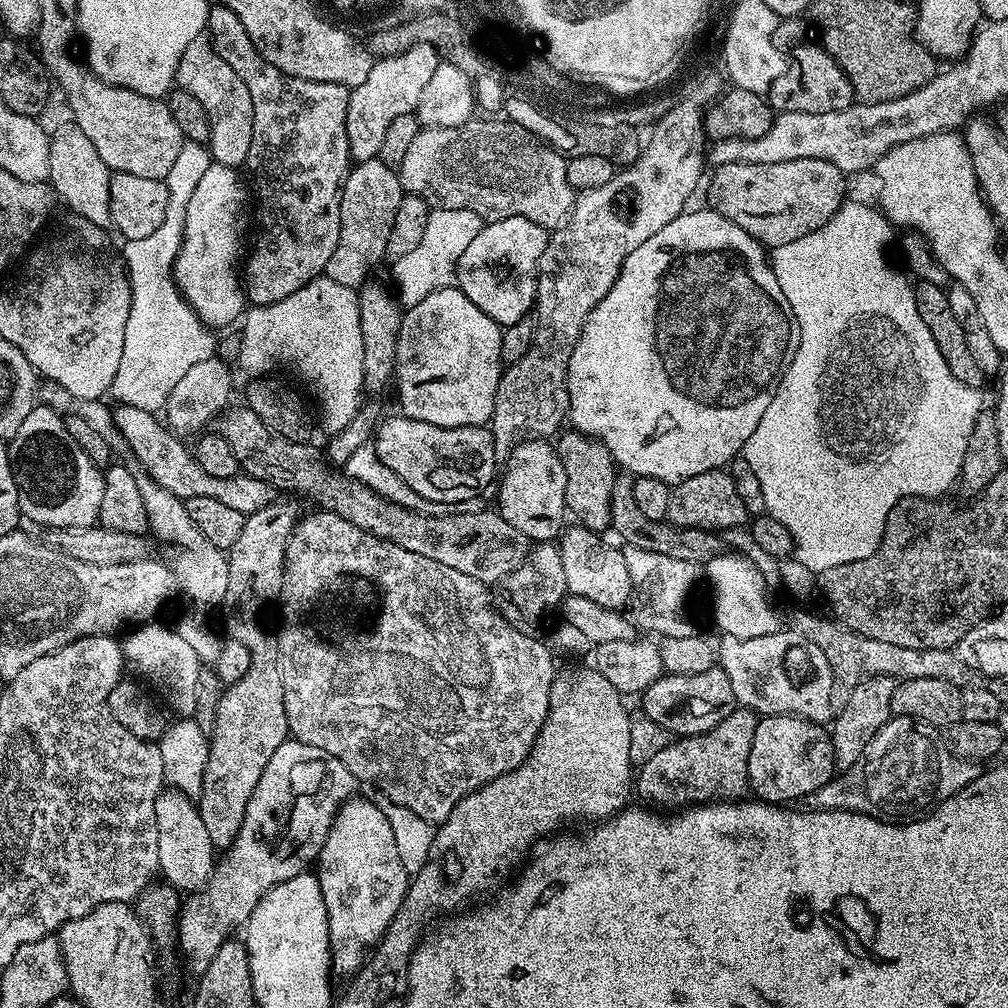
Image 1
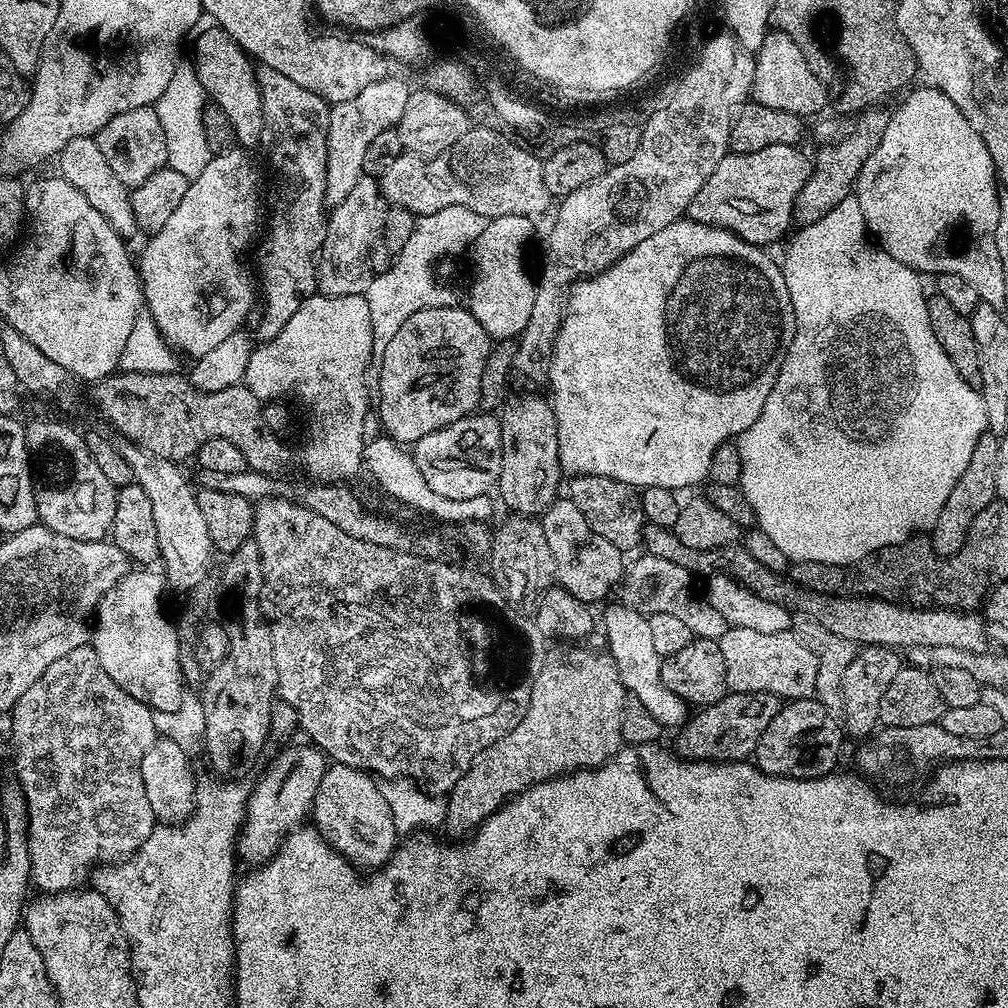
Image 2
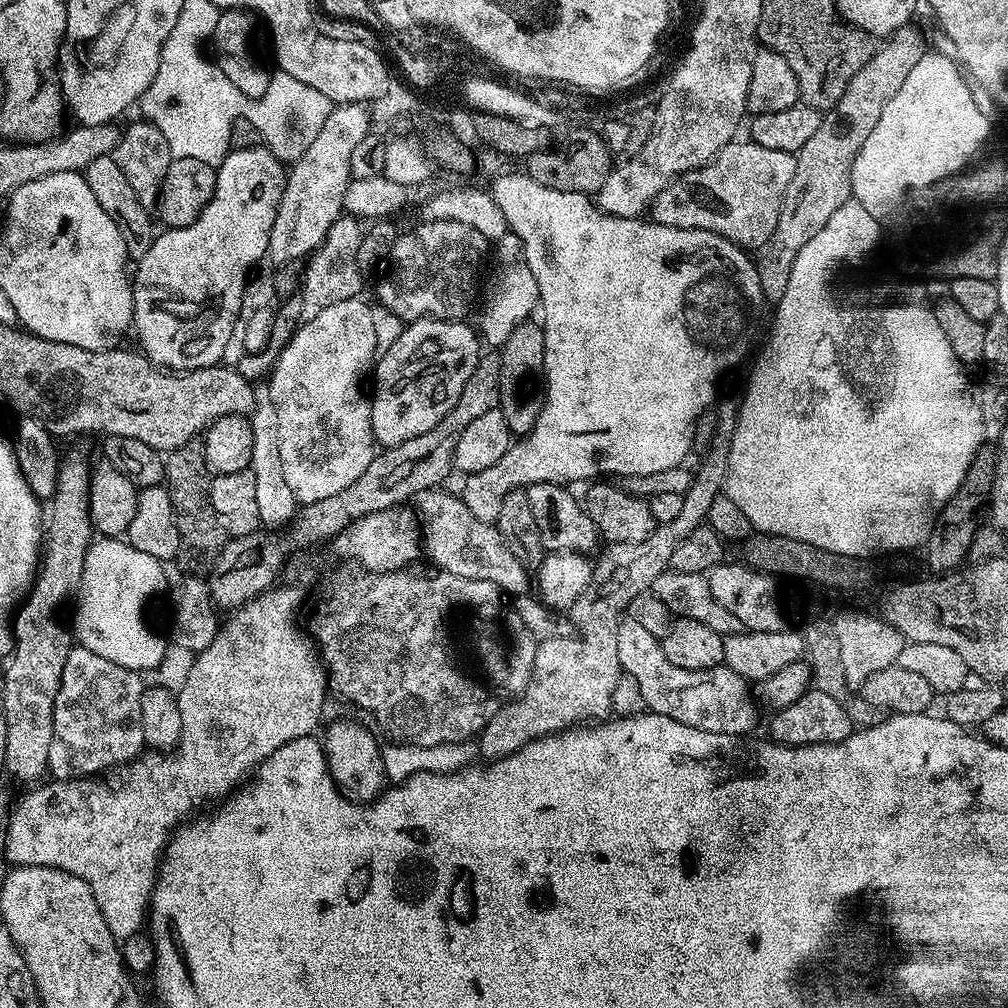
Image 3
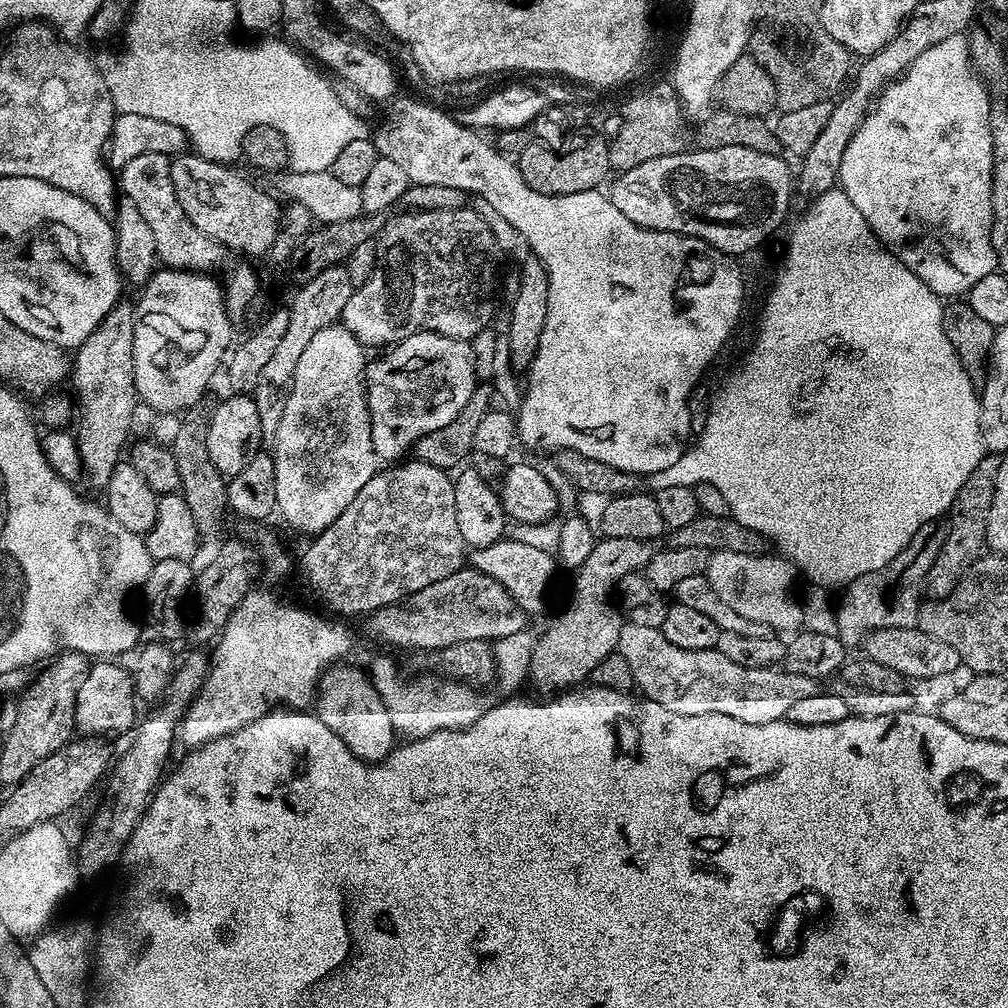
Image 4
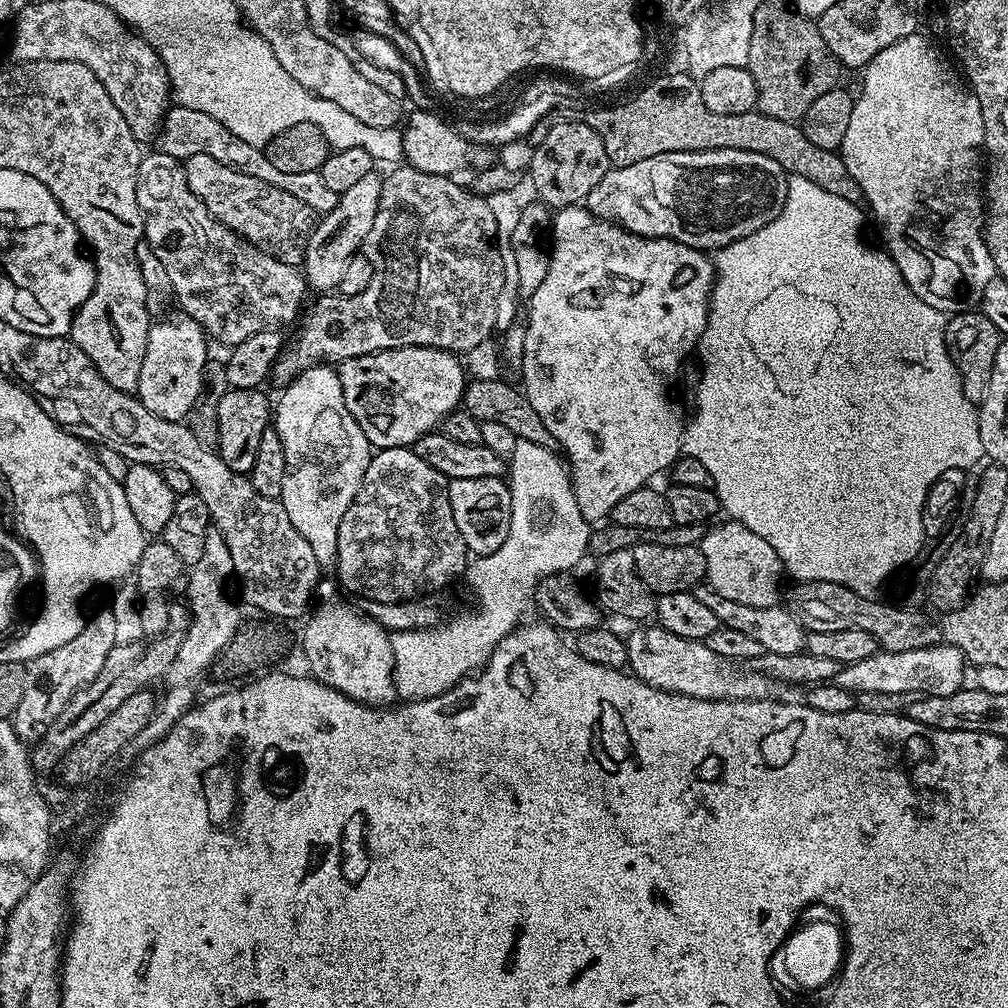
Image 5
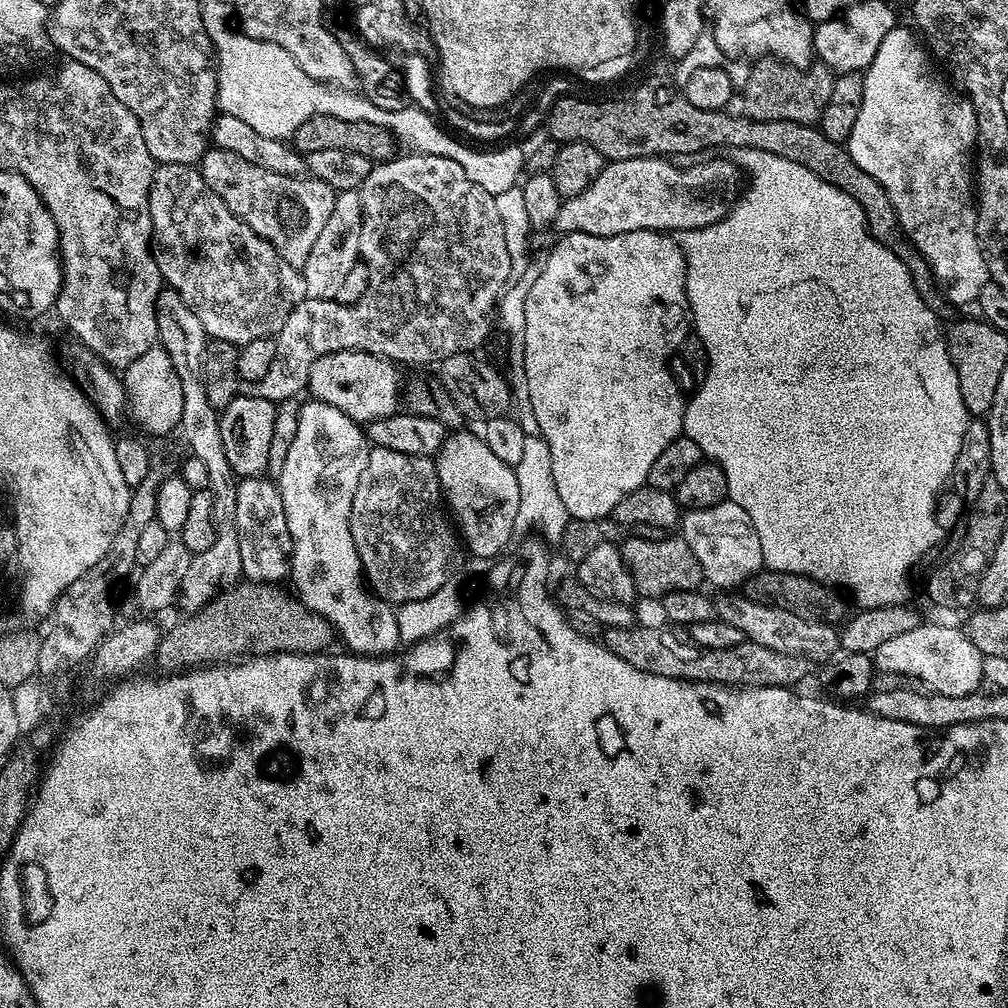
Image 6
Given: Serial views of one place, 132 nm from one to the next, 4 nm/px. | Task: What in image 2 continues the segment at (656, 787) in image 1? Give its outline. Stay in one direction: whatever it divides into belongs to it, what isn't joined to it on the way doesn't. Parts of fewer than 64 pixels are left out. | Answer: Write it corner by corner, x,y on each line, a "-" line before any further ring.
729,691
718,702
707,705
679,729
674,748
690,760
747,761
756,751
758,738
770,726
770,718
782,707
779,696
765,692

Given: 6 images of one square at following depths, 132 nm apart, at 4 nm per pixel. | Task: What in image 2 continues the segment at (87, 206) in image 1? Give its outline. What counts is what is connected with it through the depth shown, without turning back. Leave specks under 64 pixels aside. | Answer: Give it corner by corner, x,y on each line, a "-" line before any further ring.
82,136
66,142
66,146
60,151
58,163
60,163
59,175
63,176
66,182
70,182
74,190
83,194
86,202
90,202
93,213
97,217
100,215
105,220
101,221
111,231
125,238
137,235
138,229
134,222
131,191
115,176
114,170
110,170
110,162
106,162
95,136

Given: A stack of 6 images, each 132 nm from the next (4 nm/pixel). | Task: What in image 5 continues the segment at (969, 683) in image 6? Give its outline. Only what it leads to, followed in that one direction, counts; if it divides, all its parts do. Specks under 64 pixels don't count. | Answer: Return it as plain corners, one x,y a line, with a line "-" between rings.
941,642
918,650
877,650
870,654
870,658
862,658
862,662
845,664
834,682
838,687
845,688
853,694
875,690
878,694
919,692
925,696
949,696
959,692
965,683
964,668
966,669
966,661
962,653
952,644

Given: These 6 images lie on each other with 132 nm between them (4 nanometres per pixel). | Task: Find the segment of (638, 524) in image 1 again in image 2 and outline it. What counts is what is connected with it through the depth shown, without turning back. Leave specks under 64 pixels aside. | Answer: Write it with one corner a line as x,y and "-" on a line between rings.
645,523
644,526
642,548
649,556
666,558
669,562
675,562
677,566
686,566
686,570
690,570
693,577
696,578
700,578
700,576
701,578
707,578
717,574
730,576
742,586
746,586
746,590
750,590
750,594
758,594
758,598
766,598
766,602
774,602
774,606
782,606
782,610
810,618
814,622
818,622
818,626
826,626
826,630
830,630
830,634
838,634
838,638
846,638
854,646
873,644
874,646
897,650
905,650
904,648
956,648
955,651
957,653
978,652
985,647
983,645
984,632
986,636
985,621
972,610
921,608
894,600
879,600
876,596
818,594
818,590
806,590
806,586
794,582
791,575
775,572
774,570
769,570
766,566
762,566
762,562
757,562
739,543
734,543
730,546
718,546
712,550
693,550
692,547
678,542
678,538
672,533
670,528
654,526
650,523

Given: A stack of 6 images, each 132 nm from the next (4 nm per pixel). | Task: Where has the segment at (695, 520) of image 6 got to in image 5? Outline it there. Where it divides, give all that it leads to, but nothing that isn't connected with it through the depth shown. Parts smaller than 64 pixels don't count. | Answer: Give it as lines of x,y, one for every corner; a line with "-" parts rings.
729,519
727,523
713,523
699,542
698,547
702,558
706,558
706,582
714,591
722,594
722,598
730,598
730,602
742,602
742,606
780,604
782,600
780,579
786,576
786,569
784,563
778,558
778,554
774,554
774,546
770,546
770,542
758,538
758,534
754,534
754,530
746,530
746,526
742,526
737,520

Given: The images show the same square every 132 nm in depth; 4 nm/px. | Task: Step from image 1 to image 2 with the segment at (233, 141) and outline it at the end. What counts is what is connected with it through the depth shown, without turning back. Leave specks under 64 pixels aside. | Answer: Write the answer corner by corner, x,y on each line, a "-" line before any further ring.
217,28
203,29
196,40
196,77
203,86
207,99
225,112
233,127
235,143
241,149
252,150
260,144
262,134
262,94
260,83
256,80
256,68
247,52
226,34
226,30

